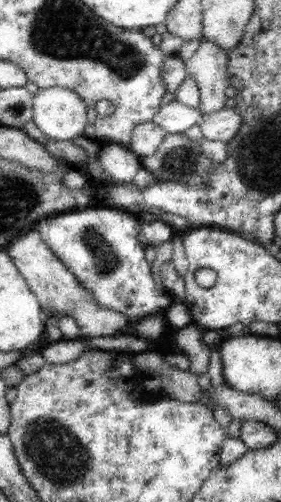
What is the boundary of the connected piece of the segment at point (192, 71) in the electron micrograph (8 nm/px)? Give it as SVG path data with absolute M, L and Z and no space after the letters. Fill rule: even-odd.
M202 36L200 41L197 50L186 62L186 68L188 68L189 75L192 76L199 85L201 100L197 110L199 111L200 117L202 117L202 115L220 111L220 109L225 107L227 100L226 89L231 86L231 80L227 74L228 53L206 37Z

